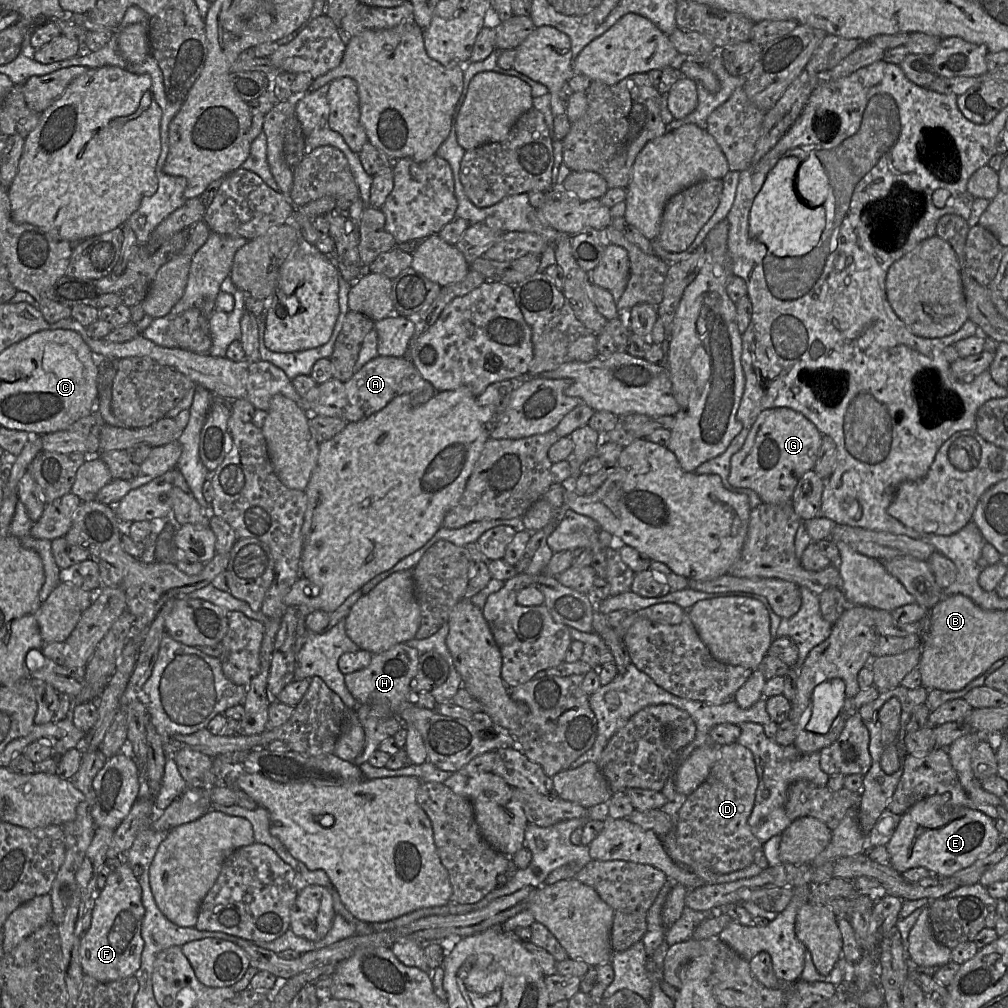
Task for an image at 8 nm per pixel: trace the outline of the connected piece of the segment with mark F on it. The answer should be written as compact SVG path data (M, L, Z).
M123 860L121 866L107 876L105 887L96 896L91 926L80 939L80 962L84 975L103 983L135 975L144 949L141 935L144 915L141 885L132 867Z

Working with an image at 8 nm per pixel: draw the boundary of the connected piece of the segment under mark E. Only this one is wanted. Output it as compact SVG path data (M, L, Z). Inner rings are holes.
M935 794L916 802L901 815L901 820L888 844L890 865L900 874L916 867L924 867L931 874L953 876L957 871L972 865L976 860L992 854L1001 842L995 820L980 811L952 804L951 794Z

